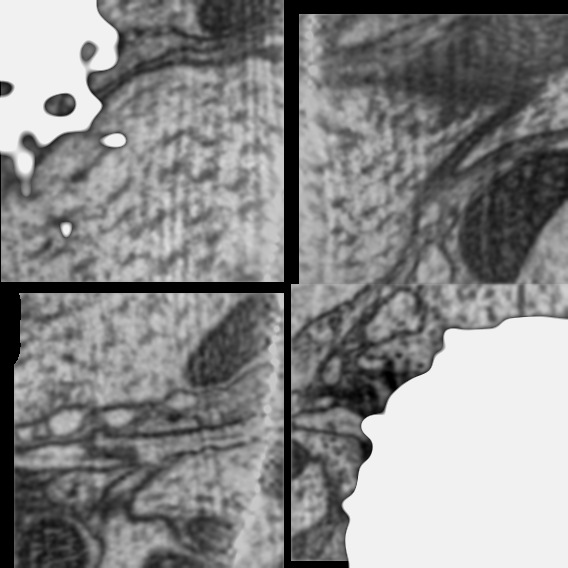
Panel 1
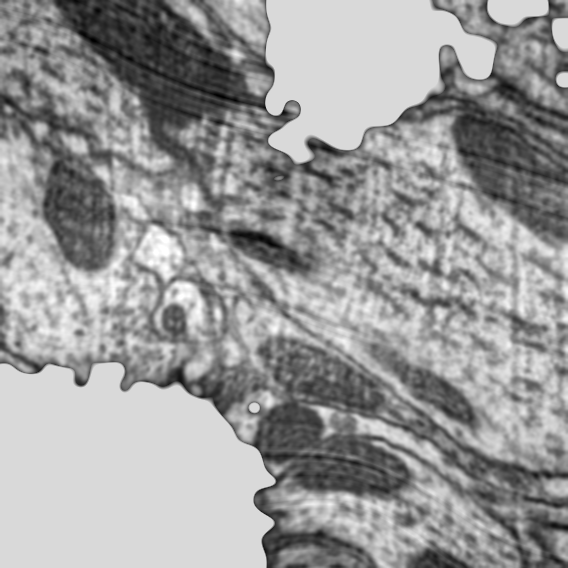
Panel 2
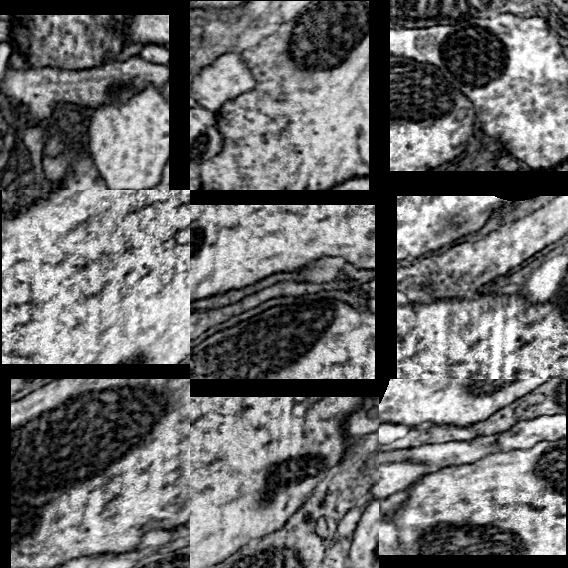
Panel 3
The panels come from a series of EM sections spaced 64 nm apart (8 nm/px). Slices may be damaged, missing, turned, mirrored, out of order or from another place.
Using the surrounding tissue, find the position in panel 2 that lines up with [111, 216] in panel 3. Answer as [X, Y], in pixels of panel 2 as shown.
[475, 249]

